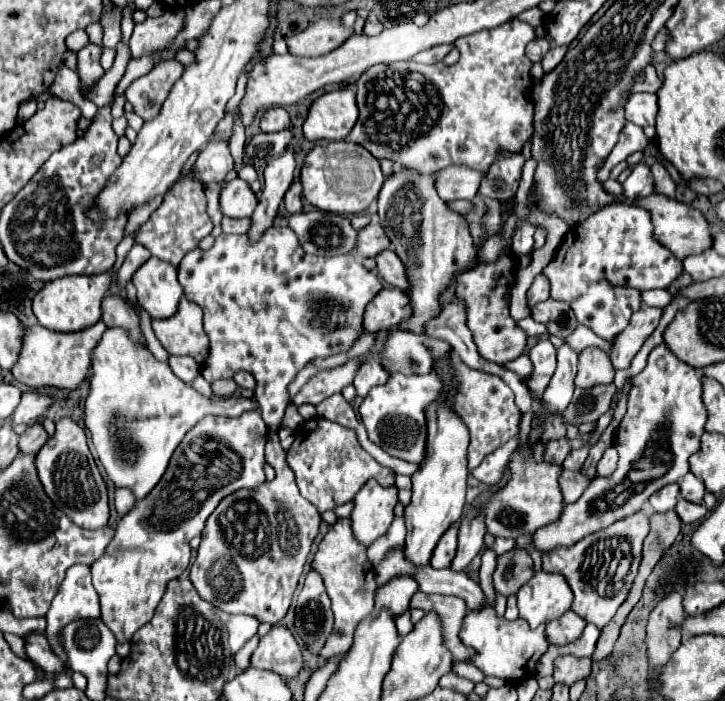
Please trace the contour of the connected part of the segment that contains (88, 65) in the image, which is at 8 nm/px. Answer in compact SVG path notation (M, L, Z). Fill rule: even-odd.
M90 42L78 52L78 76L80 76L82 88L96 82L104 74L100 66L100 54L102 54L102 48Z

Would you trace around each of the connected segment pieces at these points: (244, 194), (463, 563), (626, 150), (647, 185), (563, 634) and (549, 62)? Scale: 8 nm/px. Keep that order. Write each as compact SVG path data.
M232 180L226 186L222 186L220 194L220 208L222 214L228 218L246 218L252 216L254 208L258 206L256 194L250 190L248 182L244 180Z
M472 510L470 516L464 516L464 520L460 522L460 532L458 532L458 550L450 564L450 570L462 572L468 568L472 558L484 546L482 542L484 534L486 534L486 524L482 524L482 516L478 516L478 512Z
M628 122L628 124L622 128L620 138L618 138L618 144L614 146L612 154L608 156L608 160L605 160L604 168L602 168L602 172L598 174L598 178L600 178L602 182L607 180L612 168L614 168L618 162L626 160L626 158L628 158L630 154L634 154L636 150L644 150L646 146L648 146L648 138L644 136L642 128L636 126L636 124L632 124L632 122Z
M636 164L632 168L632 174L622 186L624 186L624 194L630 198L642 198L654 194L654 178L650 174L650 168L646 164Z
M568 610L562 618L552 620L546 626L548 642L550 644L568 644L582 634L584 626L586 626L586 620L582 616L578 616L574 610Z
M554 46L554 48L550 48L550 52L542 58L544 72L554 70L554 68L562 62L562 58L564 58L564 54L566 54L566 50L568 50L568 48L570 48L570 46Z

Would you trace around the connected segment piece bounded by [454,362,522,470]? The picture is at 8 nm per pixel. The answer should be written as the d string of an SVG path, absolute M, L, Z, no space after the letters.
M462 362L454 364L454 372L456 372L456 380L458 380L456 412L462 416L462 420L466 420L466 426L470 428L468 464L470 464L470 470L474 470L488 454L492 454L498 446L502 446L506 440L510 440L518 434L522 412L518 410L518 406L514 402L514 392L502 378L498 378L494 374L472 370Z

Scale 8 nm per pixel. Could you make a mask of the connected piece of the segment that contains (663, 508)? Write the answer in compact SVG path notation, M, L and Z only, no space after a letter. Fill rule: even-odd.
M668 484L668 486L664 486L662 490L658 490L656 494L650 496L650 506L654 508L654 512L668 512L676 506L678 494L680 494L680 486Z

